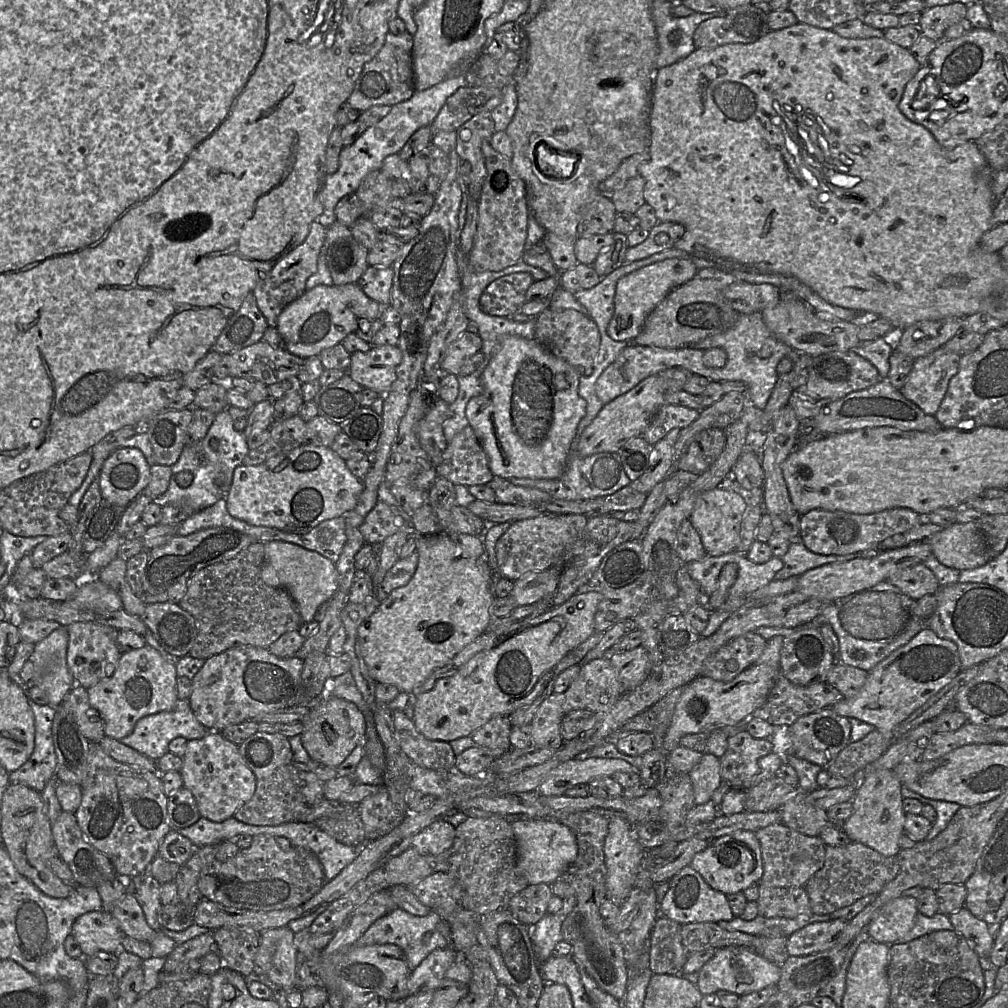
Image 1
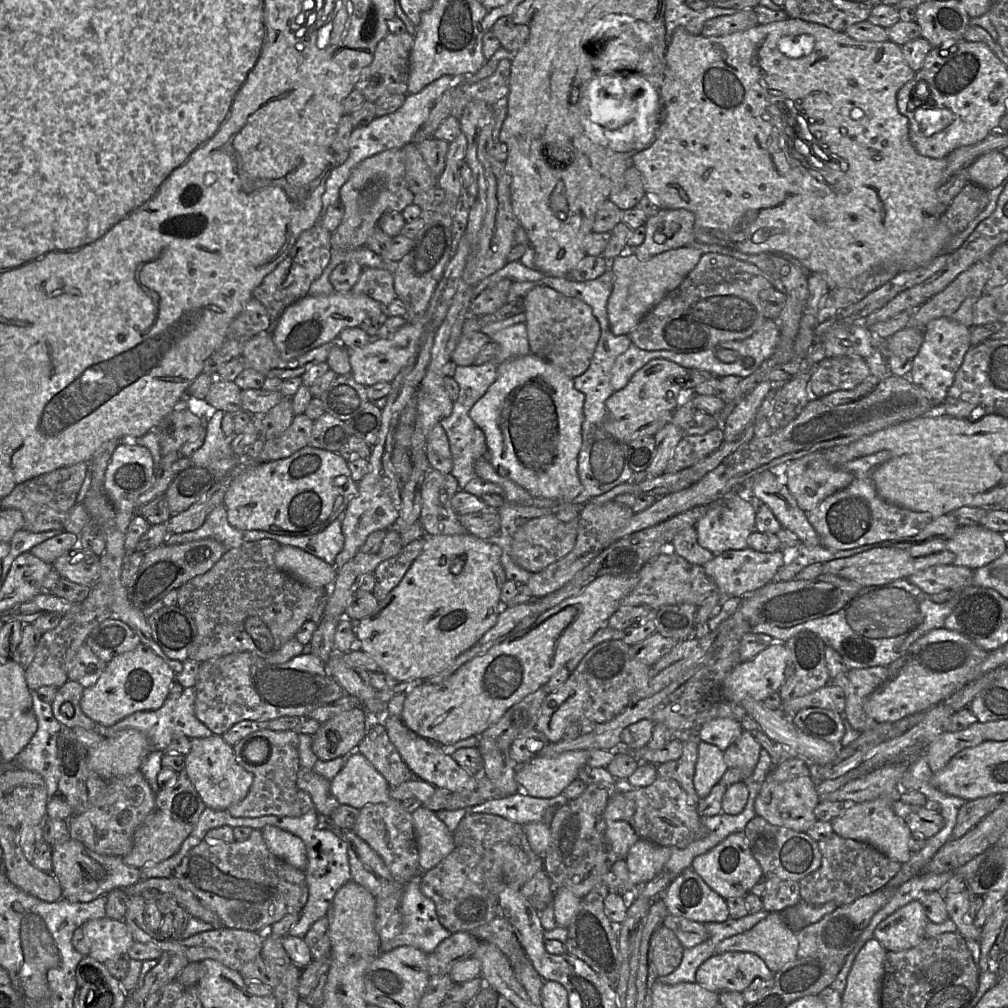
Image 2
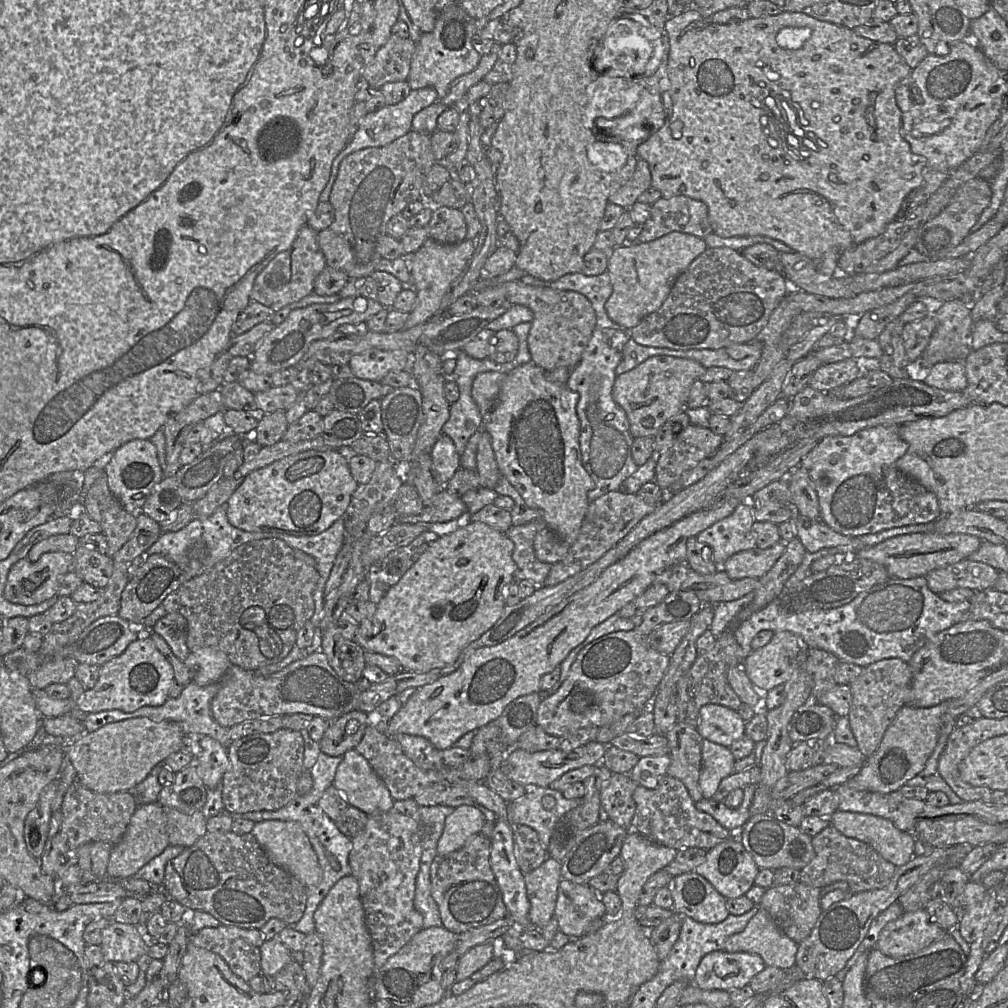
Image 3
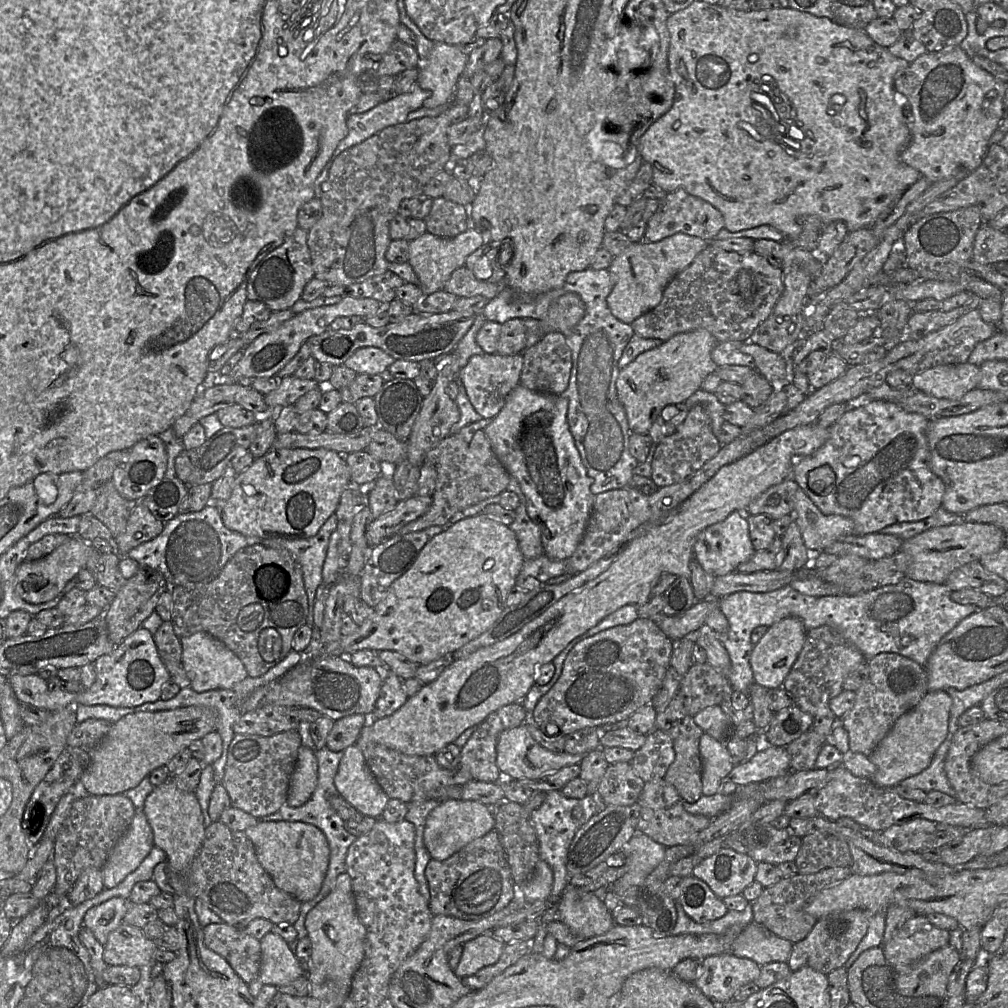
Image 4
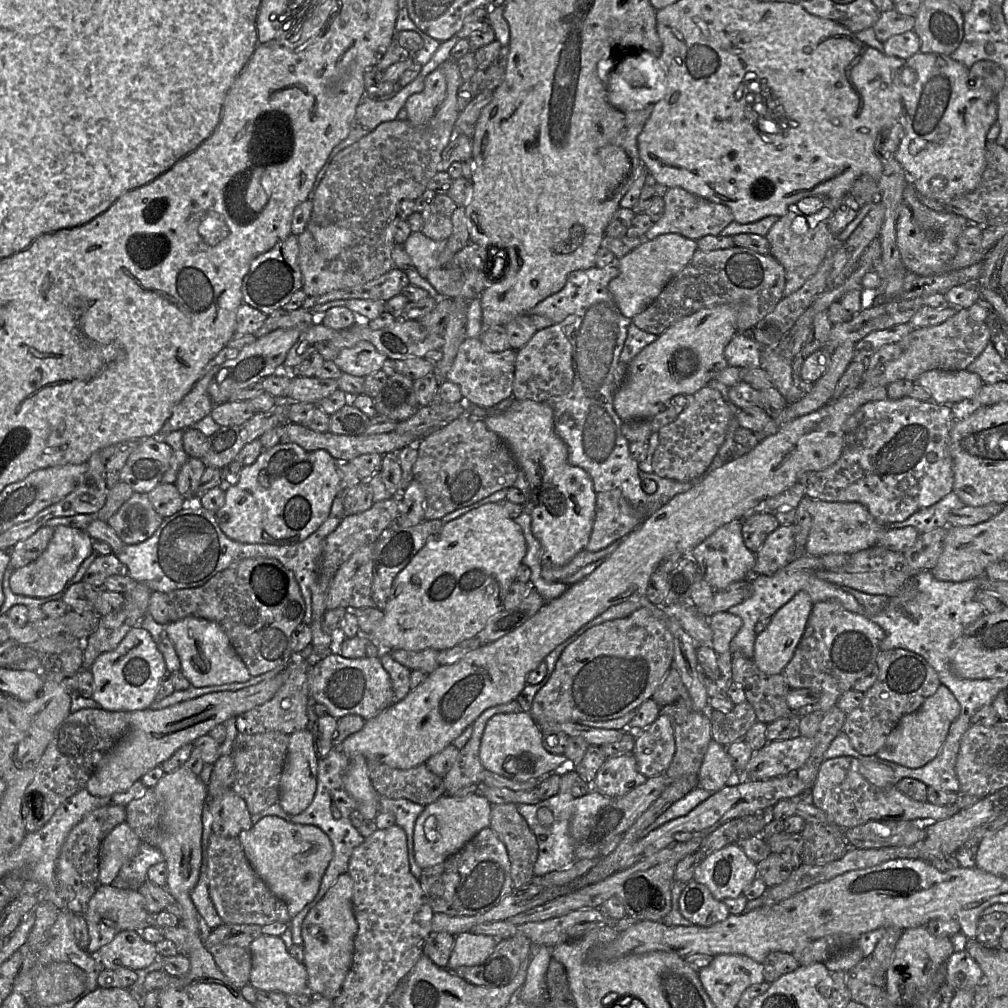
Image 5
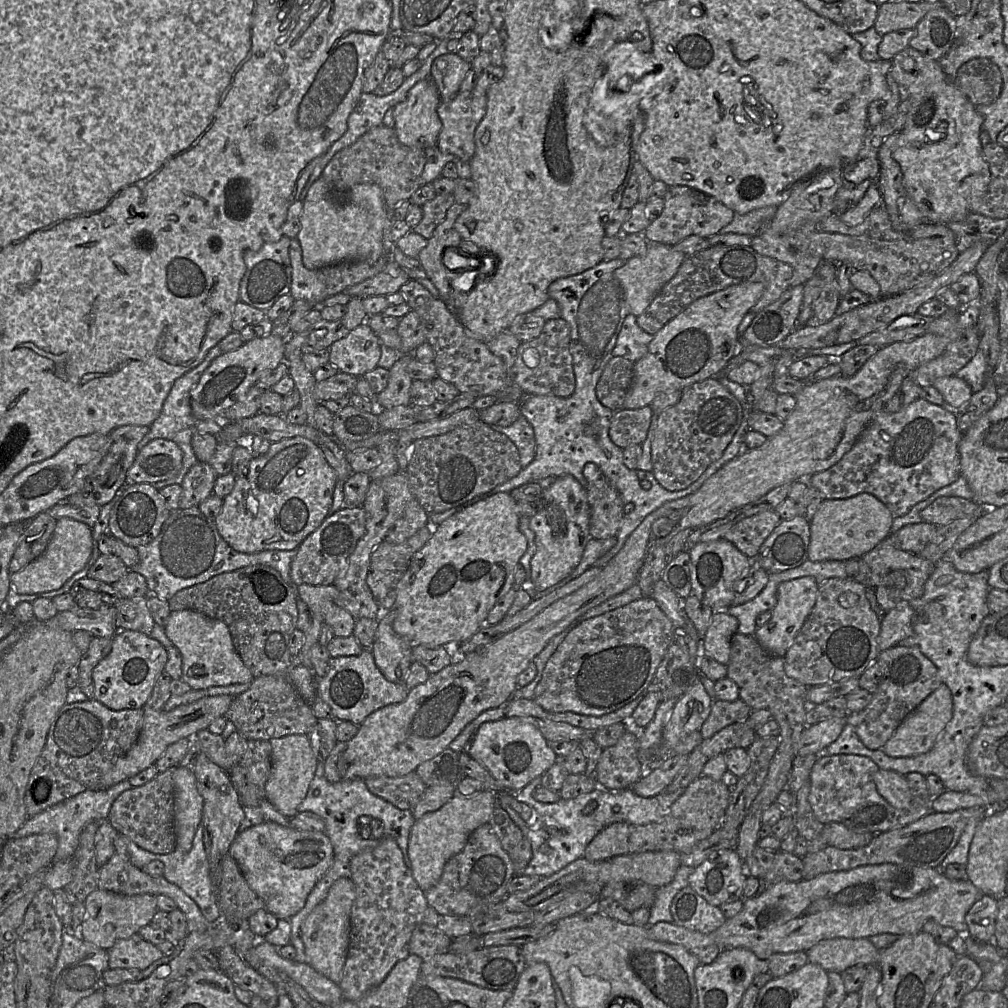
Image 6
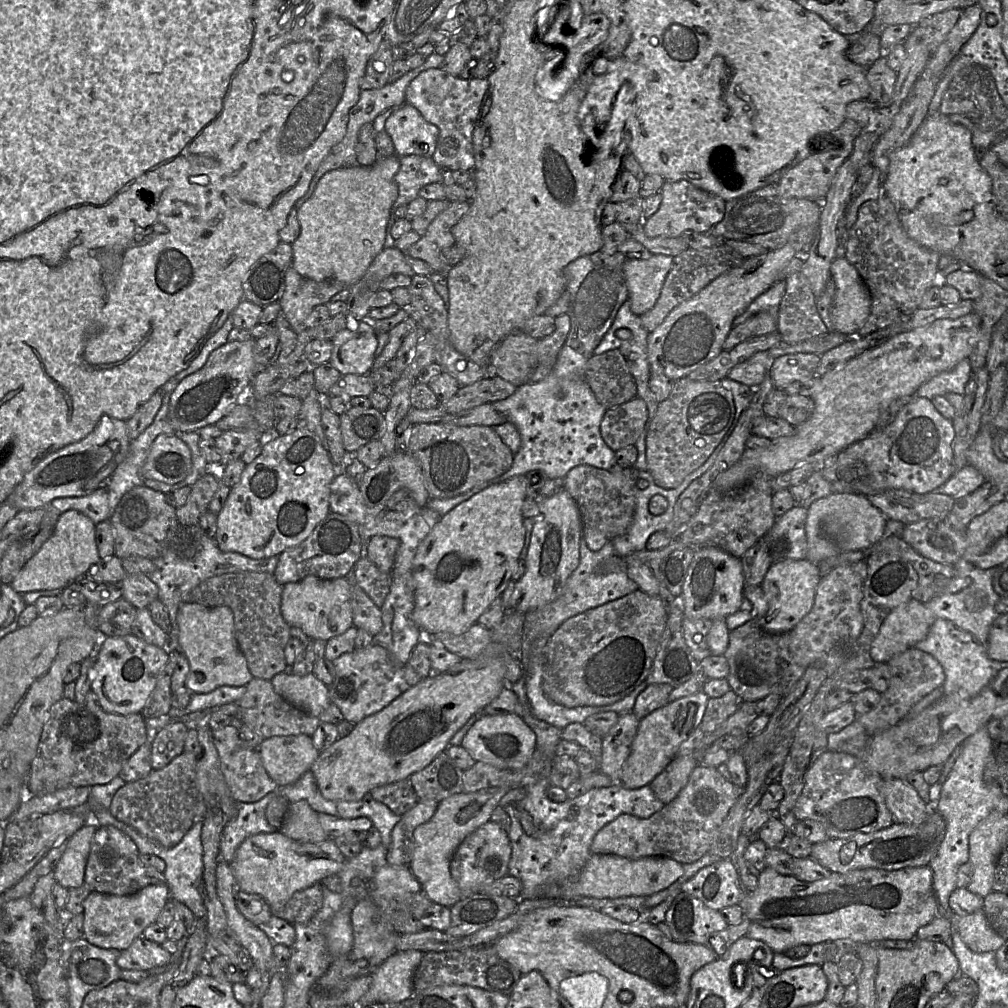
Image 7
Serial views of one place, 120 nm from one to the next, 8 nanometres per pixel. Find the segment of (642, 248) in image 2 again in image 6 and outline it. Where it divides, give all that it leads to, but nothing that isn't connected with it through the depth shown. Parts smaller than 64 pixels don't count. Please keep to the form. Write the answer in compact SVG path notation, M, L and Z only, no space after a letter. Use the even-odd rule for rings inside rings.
M670 186L664 196L664 208L658 218L651 221L643 232L649 243L674 246L690 235L708 238L728 225L734 211L717 199L688 186Z

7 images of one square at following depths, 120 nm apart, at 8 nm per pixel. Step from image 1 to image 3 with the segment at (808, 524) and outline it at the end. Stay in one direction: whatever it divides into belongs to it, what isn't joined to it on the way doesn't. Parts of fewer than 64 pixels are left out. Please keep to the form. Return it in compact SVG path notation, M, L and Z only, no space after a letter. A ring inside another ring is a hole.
M875 426L861 430L851 436L826 436L818 441L817 445L801 460L799 466L807 470L809 477L814 483L820 506L821 521L840 534L851 537L859 537L866 534L878 533L891 528L913 524L925 524L937 520L941 516L941 512L935 494L927 490L914 479L903 474L896 467L896 461L900 459L907 450L908 443L900 438L898 426Z

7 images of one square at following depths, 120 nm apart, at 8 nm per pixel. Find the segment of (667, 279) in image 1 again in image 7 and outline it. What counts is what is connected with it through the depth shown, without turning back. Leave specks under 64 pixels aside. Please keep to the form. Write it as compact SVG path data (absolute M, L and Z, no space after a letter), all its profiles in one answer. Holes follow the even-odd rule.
M652 254L646 260L626 259L623 271L629 291L631 311L638 316L656 304L674 257Z

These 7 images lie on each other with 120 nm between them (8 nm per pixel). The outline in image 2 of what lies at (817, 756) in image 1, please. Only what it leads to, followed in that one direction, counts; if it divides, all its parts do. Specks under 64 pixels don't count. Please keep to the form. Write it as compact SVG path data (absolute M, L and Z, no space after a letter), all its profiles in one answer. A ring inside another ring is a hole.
M802 709L791 716L791 722L803 734L833 745L839 745L845 733L842 714L828 709Z

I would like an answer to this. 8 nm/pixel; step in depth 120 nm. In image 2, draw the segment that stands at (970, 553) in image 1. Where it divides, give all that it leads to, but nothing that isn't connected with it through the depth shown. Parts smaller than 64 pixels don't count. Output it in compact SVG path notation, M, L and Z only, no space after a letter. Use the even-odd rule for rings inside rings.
M964 525L946 540L946 546L955 554L953 565L976 570L1005 552L1007 538L981 525Z

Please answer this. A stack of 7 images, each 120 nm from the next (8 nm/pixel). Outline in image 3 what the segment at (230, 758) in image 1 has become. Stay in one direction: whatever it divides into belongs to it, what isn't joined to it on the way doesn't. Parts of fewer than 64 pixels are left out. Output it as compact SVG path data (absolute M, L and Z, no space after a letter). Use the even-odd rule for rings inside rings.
M209 736L199 737L201 753L193 757L190 765L195 765L206 789L217 788L229 769L228 750Z

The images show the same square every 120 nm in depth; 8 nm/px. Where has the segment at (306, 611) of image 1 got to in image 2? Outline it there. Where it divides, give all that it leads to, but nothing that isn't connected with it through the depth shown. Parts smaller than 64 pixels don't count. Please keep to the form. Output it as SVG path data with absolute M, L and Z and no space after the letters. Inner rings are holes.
M280 545L274 562L278 569L312 588L331 586L336 578L334 566L290 545Z

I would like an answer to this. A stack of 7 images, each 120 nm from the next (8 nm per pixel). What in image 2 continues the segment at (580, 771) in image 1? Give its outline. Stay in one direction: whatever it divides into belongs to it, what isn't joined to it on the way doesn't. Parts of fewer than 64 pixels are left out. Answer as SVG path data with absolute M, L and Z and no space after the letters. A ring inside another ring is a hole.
M581 750L569 751L553 757L537 756L531 760L518 764L515 780L523 792L536 798L552 798L563 793L564 789L578 779L583 768L606 768L614 758L613 751Z

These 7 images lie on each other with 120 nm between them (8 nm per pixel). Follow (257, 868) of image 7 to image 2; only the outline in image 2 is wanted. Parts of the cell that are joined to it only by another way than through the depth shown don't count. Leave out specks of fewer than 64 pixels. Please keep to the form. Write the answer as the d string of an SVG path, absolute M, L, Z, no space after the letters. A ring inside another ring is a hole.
M272 825L262 828L261 833L273 855L298 869L306 869L307 850L301 838Z

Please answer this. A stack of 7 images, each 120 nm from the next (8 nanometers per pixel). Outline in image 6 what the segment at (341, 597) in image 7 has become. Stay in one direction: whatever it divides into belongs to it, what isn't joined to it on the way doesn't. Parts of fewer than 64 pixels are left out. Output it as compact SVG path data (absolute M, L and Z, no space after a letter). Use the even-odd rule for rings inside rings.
M333 584L297 586L297 597L307 605L310 615L331 626L336 637L348 637L353 634L356 620L337 604L338 595Z

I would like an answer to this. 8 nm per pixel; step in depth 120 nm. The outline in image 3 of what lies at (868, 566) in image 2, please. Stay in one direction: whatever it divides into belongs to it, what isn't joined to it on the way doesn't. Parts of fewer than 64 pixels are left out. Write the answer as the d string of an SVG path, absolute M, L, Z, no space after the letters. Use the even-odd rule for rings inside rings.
M916 532L889 538L872 547L863 547L850 557L864 558L883 565L889 578L910 579L926 576L932 570L968 558L981 543L980 538L969 534Z

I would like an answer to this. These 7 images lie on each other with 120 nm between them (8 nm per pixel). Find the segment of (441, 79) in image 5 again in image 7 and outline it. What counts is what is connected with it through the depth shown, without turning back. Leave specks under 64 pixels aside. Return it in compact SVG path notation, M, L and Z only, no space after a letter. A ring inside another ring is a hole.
M403 104L394 110L385 122L385 130L392 139L398 157L432 157L439 136L437 126L426 121L410 104Z

